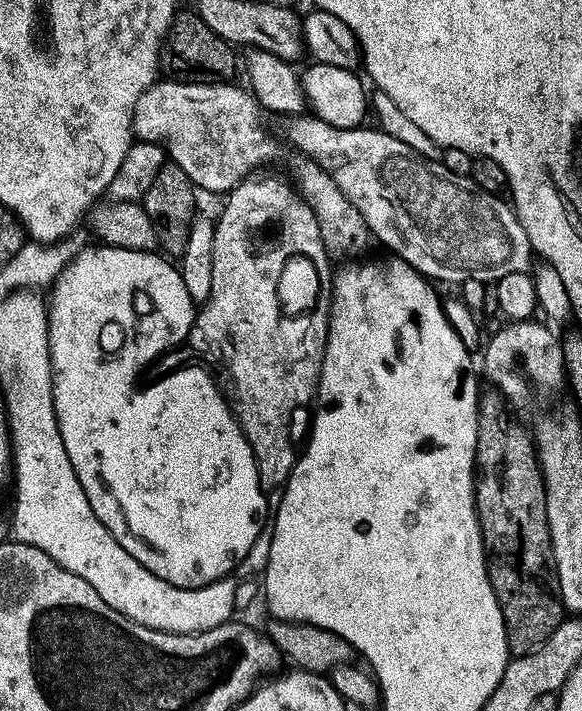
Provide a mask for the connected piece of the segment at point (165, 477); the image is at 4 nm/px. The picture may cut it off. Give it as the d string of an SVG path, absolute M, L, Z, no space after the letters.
M87 246L77 256L70 261L68 265L61 270L61 274L57 277L55 283L51 285L52 300L48 304L48 337L50 338L50 358L52 359L52 393L54 394L54 414L58 418L58 430L62 434L62 446L66 446L66 458L70 458L70 466L74 470L74 474L80 483L80 489L86 494L86 498L90 502L90 510L94 510L94 514L98 518L98 522L102 522L102 526L106 526L106 530L116 541L122 546L122 550L126 550L126 554L130 554L136 561L146 570L150 570L150 574L154 574L158 578L162 578L166 582L170 582L179 588L201 588L207 584L212 584L215 580L225 579L231 575L242 558L248 554L256 536L263 529L264 522L262 516L266 510L268 503L267 496L259 493L256 485L256 473L253 467L256 464L256 459L253 456L253 450L246 442L246 439L241 439L239 428L233 425L233 419L225 412L225 405L222 396L219 396L217 383L211 375L206 373L192 373L183 375L171 381L172 388L158 388L162 385L167 385L168 368L160 368L160 350L167 347L167 344L175 340L179 340L183 336L186 328L194 328L197 309L194 307L194 301L190 293L186 291L186 282L182 282L182 274L179 267L171 259L165 258L163 255L157 254L155 251L140 251L138 249L113 248L107 246Z

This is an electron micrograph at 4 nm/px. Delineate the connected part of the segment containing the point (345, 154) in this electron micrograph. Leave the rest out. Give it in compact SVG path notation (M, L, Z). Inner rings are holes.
M297 114L295 116L283 117L284 136L283 139L295 151L301 152L302 155L308 156L314 162L318 162L318 166L322 166L322 170L326 170L326 174L330 174L330 178L334 178L334 186L338 186L338 190L342 190L342 194L346 194L346 198L358 210L358 214L362 214L362 218L368 224L369 233L373 237L376 236L389 248L389 253L395 254L399 259L405 260L414 270L418 270L433 282L445 280L448 284L463 285L466 280L478 280L481 282L495 282L501 280L506 274L511 272L528 272L530 266L528 263L534 259L532 243L528 241L526 230L520 225L520 217L507 203L506 205L500 201L501 197L494 192L488 192L485 188L480 188L471 176L459 176L451 172L443 162L431 160L422 154L418 154L418 150L412 150L410 146L406 146L406 142L398 142L398 138L394 138L390 134L381 132L379 127L361 126L358 128L339 128L338 126L330 126L324 120L319 120L314 114Z

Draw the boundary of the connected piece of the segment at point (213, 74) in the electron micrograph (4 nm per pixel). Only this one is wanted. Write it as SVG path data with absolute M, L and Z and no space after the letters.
M179 11L164 43L161 45L161 69L171 79L184 83L213 83L215 80L230 80L238 68L238 58L234 56L233 45L211 30L195 11Z

